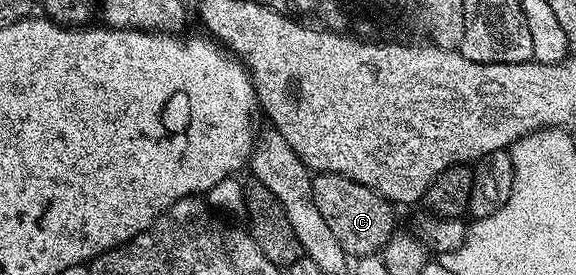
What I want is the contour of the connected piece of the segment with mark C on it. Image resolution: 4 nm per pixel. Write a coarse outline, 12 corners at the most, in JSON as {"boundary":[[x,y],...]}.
{"boundary":[[329,171],[312,176],[318,213],[349,257],[383,252],[393,204]]}

